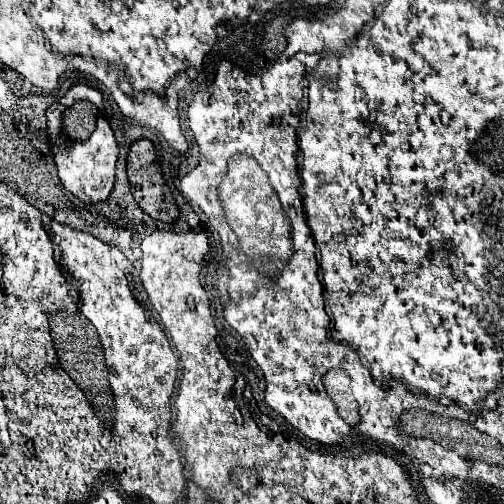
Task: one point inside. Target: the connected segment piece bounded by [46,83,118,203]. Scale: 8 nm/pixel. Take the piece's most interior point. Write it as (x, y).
(86, 169)

